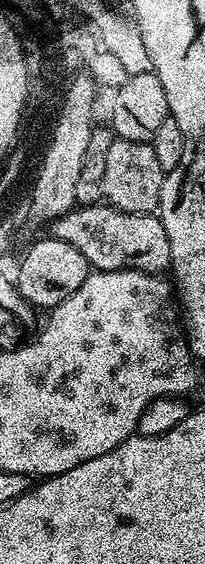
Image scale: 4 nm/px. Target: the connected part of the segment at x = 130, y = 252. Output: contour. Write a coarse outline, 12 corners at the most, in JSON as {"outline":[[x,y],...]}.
{"outline":[[76,205],[50,227],[95,271],[171,265],[155,213]]}

